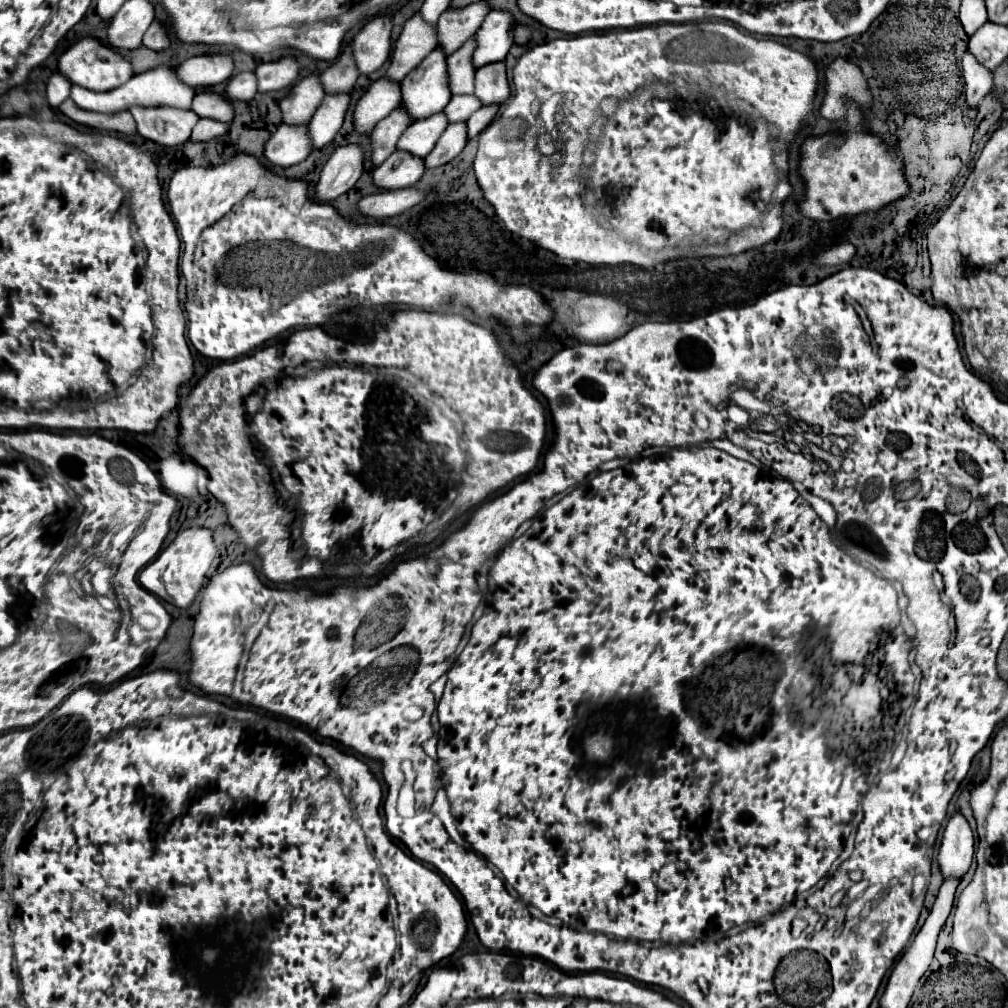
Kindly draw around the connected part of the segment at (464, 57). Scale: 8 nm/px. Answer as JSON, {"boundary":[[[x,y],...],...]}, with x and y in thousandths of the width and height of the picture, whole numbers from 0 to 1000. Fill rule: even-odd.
{"boundary":[[[464,40],[454,52],[442,58],[444,63],[444,83],[446,91],[452,93],[468,93],[470,91],[470,67],[468,67],[468,56],[470,52],[470,40]]]}

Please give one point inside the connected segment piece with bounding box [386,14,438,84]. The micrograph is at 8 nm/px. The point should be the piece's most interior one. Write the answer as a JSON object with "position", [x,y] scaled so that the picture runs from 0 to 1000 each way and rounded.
{"position":[414,40]}

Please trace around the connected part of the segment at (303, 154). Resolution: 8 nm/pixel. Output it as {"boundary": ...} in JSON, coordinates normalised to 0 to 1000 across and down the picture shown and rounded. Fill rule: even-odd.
{"boundary":[[[280,123],[274,133],[264,141],[262,155],[280,167],[298,163],[310,151],[310,143],[304,135],[304,125],[286,125]]]}

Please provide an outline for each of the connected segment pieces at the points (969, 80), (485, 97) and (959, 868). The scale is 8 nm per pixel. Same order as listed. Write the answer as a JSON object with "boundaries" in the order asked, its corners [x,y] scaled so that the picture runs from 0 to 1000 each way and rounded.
{"boundaries":[[[[958,52],[954,58],[954,71],[958,85],[958,103],[960,107],[970,107],[974,97],[984,87],[984,71],[970,63],[970,60],[962,52]]],[[[500,62],[484,63],[472,69],[472,91],[470,95],[480,103],[498,103],[506,95]]],[[[946,808],[935,829],[931,857],[937,873],[954,873],[966,851],[966,827],[954,808]]]]}

